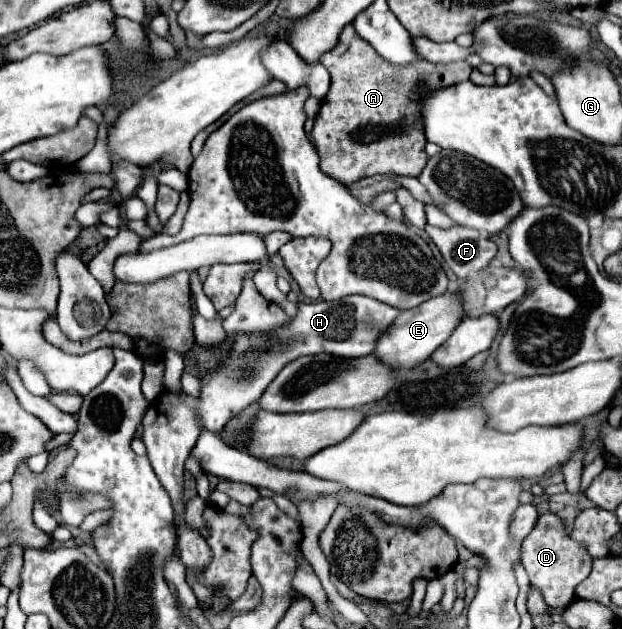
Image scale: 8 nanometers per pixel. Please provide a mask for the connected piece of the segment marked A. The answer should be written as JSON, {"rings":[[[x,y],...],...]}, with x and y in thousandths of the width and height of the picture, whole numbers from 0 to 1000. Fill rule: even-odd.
{"rings":[[[568,35],[551,45],[542,73],[523,83],[513,99],[532,118],[532,140],[516,162],[516,178],[506,188],[500,216],[516,251],[516,270],[551,293],[603,277],[674,280],[686,258],[686,219],[674,159],[690,143],[709,143],[709,137],[754,127],[760,114],[748,95],[725,102],[674,95],[632,105],[568,48]]]}

